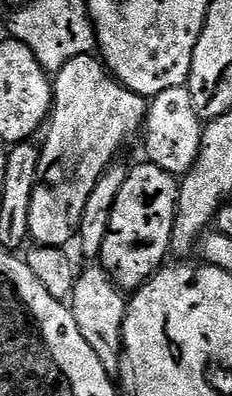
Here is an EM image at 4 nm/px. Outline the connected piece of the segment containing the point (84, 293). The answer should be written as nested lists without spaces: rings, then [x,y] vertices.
[[[102,266],[87,267],[75,276],[75,290],[69,296],[69,306],[73,313],[73,321],[77,321],[77,329],[81,329],[81,337],[89,341],[93,353],[101,357],[101,365],[112,373],[121,367],[123,354],[123,322],[127,316],[128,300],[118,285],[108,277]]]

